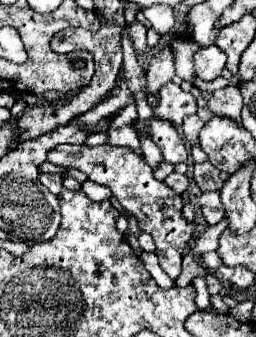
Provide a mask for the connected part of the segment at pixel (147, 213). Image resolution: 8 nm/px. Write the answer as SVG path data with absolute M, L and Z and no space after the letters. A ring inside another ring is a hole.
M60 144L56 146L50 154L48 160L66 168L76 168L88 174L88 180L108 186L112 194L118 198L118 202L136 218L138 228L142 232L148 232L154 242L156 242L156 254L160 260L162 270L176 280L182 268L182 258L188 250L190 238L194 234L194 224L190 224L182 216L182 198L176 196L164 182L158 182L154 178L152 168L146 164L146 160L138 154L134 154L130 148L120 148L120 146L70 146L70 144Z

